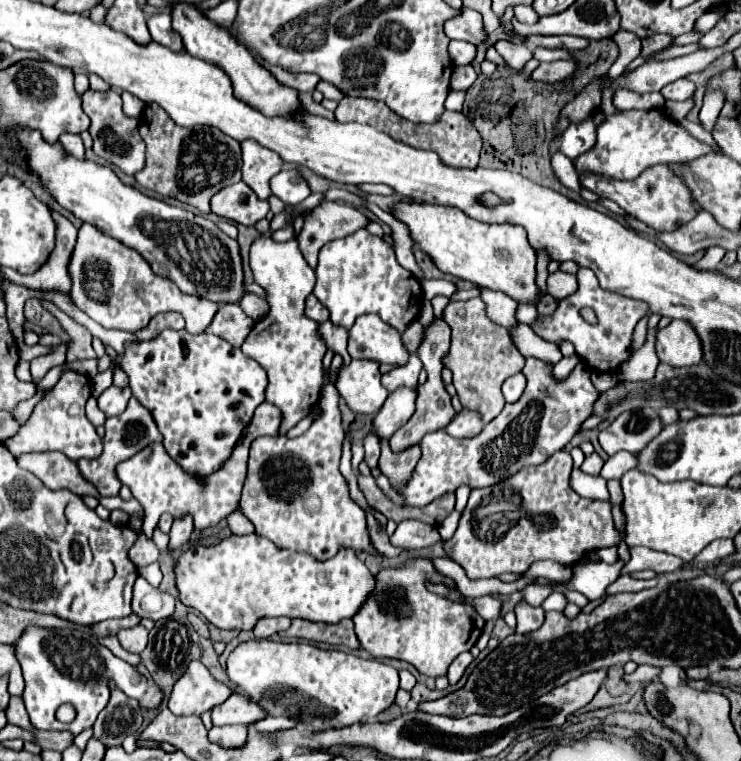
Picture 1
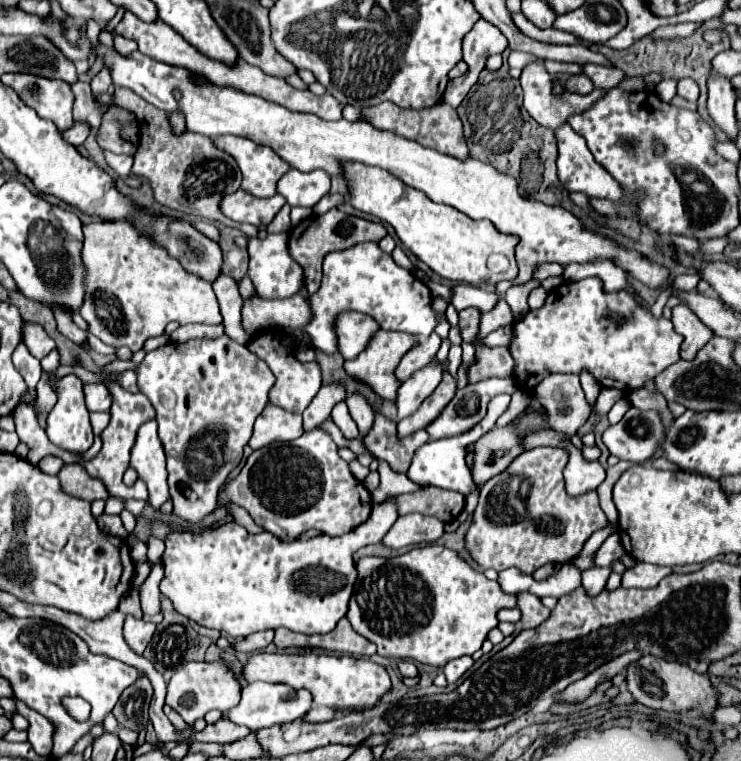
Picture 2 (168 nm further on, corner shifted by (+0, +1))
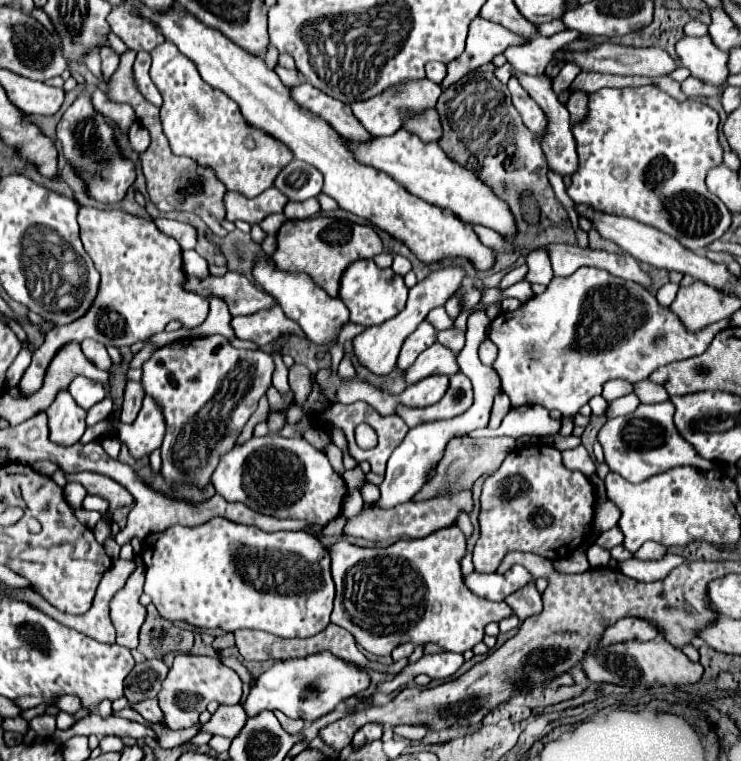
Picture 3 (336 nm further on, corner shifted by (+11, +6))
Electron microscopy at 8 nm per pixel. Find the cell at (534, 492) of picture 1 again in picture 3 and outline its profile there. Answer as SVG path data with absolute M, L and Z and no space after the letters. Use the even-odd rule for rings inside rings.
M543 443L543 445L531 445L531 447L517 447L513 449L501 467L485 479L483 493L481 493L481 539L477 541L473 549L473 567L479 573L495 573L501 559L509 551L525 551L541 555L549 561L563 559L565 555L573 553L591 533L593 523L593 503L595 493L591 481L571 469L565 469L561 461L561 453Z

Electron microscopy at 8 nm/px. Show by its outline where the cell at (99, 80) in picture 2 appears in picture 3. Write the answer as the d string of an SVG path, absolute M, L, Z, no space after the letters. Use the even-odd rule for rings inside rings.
M103 47L101 49L101 69L103 69L103 75L113 75L117 71L117 65L119 65L119 55L113 49Z

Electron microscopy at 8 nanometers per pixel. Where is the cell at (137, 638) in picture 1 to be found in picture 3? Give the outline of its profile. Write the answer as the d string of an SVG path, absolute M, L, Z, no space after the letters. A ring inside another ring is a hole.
M137 559L137 569L129 577L127 585L111 599L111 623L117 631L117 643L135 649L139 627L145 621L145 607L139 603L139 597L143 593L143 579L145 579L145 567L143 561Z

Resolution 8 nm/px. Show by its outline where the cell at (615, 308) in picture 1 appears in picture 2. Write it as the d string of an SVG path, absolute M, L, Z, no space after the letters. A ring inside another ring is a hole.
M590 276L578 282L564 282L558 288L550 290L542 308L530 310L522 320L518 320L514 324L514 340L510 352L516 360L514 376L518 380L518 386L526 392L532 392L532 388L552 372L578 374L582 368L588 368L596 382L604 388L632 392L640 388L644 380L658 376L666 366L680 360L680 344L682 336L674 332L670 320L652 318L652 314L648 310L642 310L630 294L606 292L602 288L602 280Z

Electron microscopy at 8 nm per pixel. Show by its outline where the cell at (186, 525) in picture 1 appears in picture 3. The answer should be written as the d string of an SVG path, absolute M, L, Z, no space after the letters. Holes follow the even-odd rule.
M209 335L209 337L187 337L179 339L171 345L161 347L153 353L153 357L143 365L143 389L147 395L155 397L161 405L167 421L167 433L161 445L161 473L167 481L181 481L181 483L195 483L205 485L209 483L221 455L225 455L237 443L237 437L257 409L259 399L271 387L271 377L275 371L275 361L265 351L245 351L235 349L223 335Z

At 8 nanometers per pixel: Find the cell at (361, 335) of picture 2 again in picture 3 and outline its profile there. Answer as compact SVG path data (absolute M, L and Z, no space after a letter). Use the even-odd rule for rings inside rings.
M257 257L253 263L253 279L255 283L269 293L277 305L285 311L285 315L299 323L299 327L307 333L307 337L317 345L327 345L329 341L337 339L341 327L349 321L349 309L339 297L329 297L315 281L305 273L287 273L271 265L265 257Z

